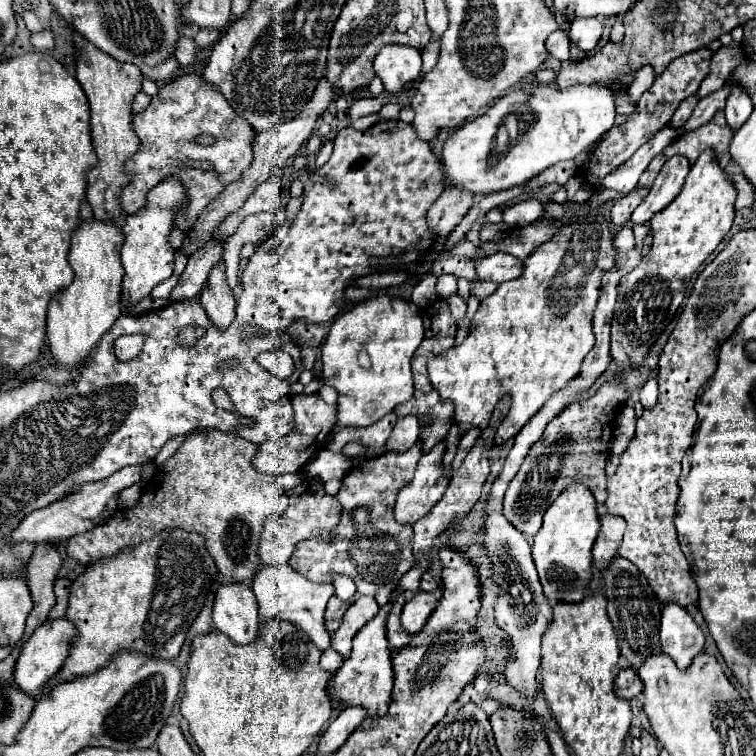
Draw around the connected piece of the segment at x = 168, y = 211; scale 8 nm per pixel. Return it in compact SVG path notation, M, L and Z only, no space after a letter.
M169 177L149 193L147 207L137 215L129 215L127 221L123 223L123 233L125 233L125 243L121 247L121 263L125 269L123 291L121 291L123 313L127 313L129 307L145 299L155 285L159 285L163 279L169 279L173 275L173 249L167 243L167 235L171 233L171 225L173 225L173 209L179 207L183 201L185 201L185 189L181 189L179 181Z

